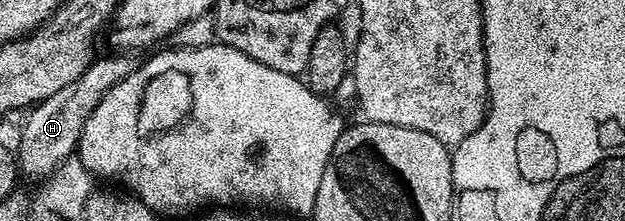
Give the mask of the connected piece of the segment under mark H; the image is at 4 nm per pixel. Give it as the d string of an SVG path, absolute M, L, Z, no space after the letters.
M99 55L87 66L84 74L76 78L76 82L60 86L56 94L39 100L25 113L26 125L22 128L22 137L18 140L18 148L16 147L16 159L23 177L31 176L35 182L41 182L52 175L64 161L71 159L72 153L77 149L78 140L82 137L84 122L88 122L92 110L96 110L100 98L104 98L104 94L108 94L112 86L124 82L128 74L138 69L140 60L139 57L134 57L137 55L110 55L114 56Z

